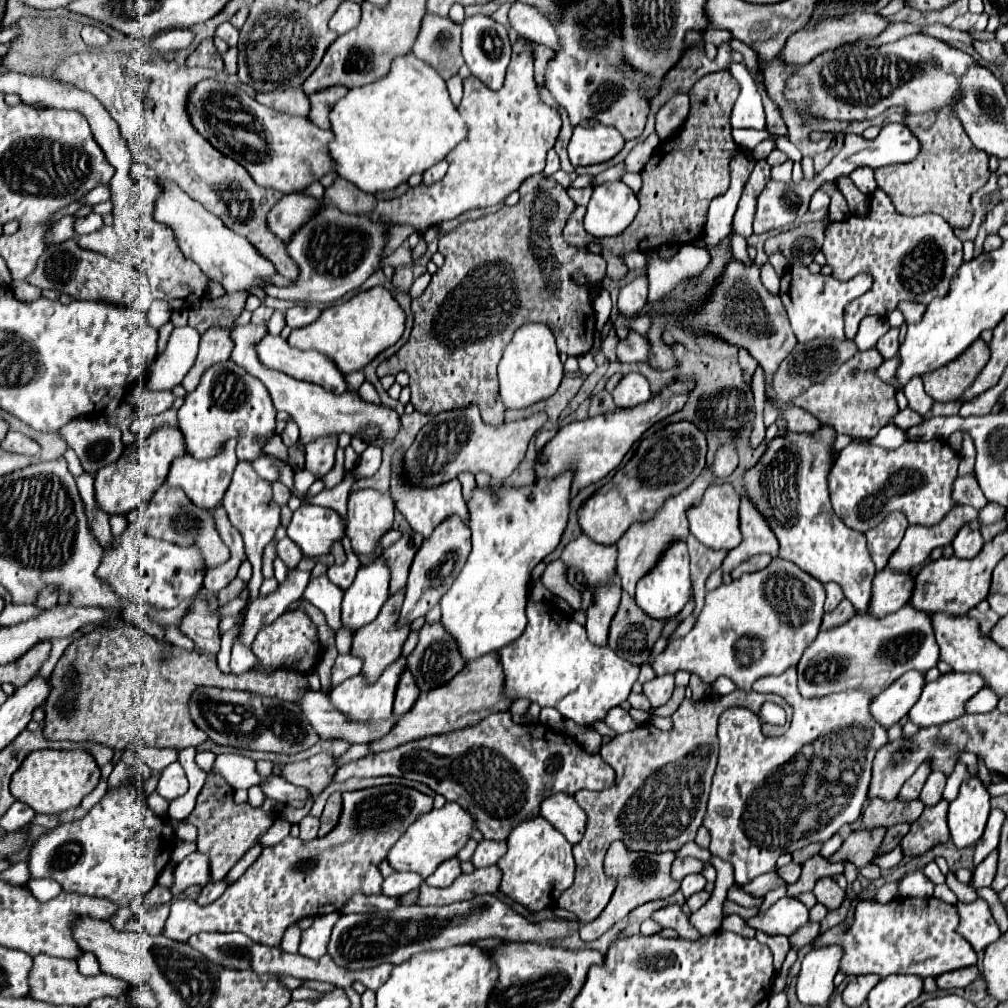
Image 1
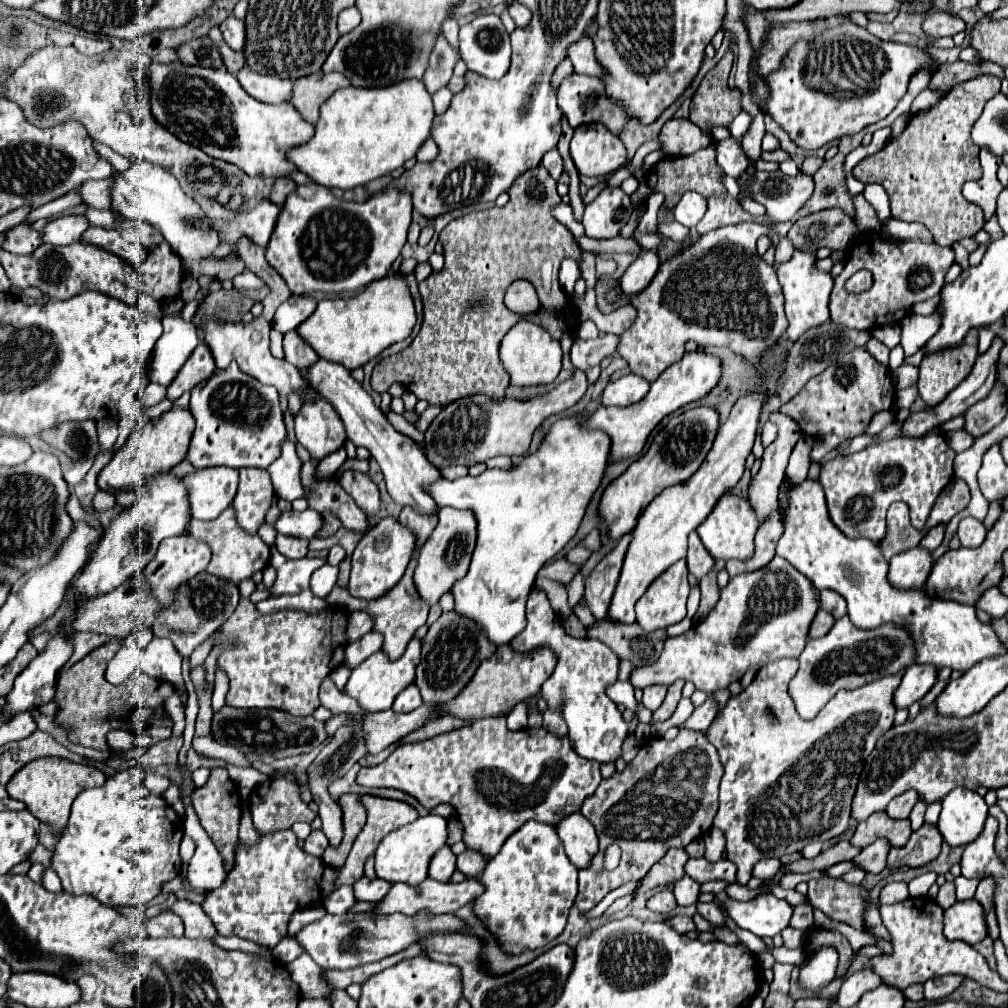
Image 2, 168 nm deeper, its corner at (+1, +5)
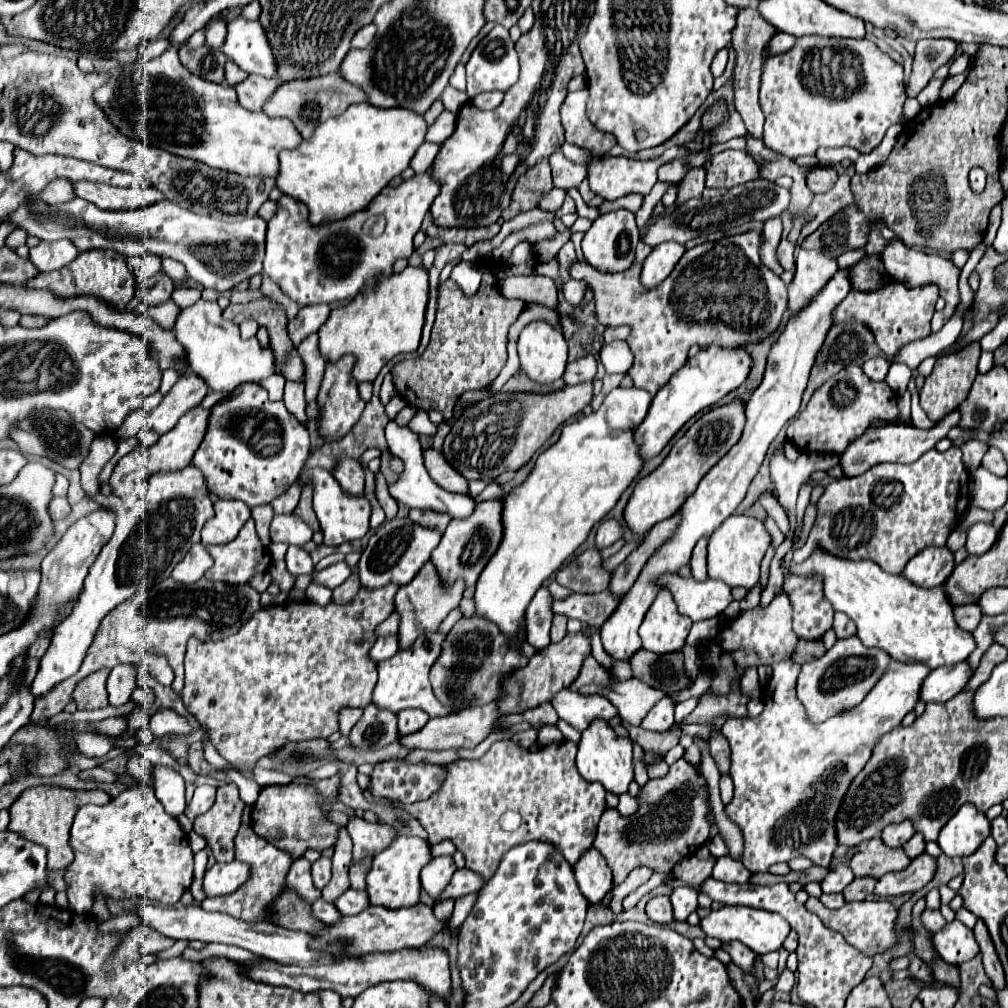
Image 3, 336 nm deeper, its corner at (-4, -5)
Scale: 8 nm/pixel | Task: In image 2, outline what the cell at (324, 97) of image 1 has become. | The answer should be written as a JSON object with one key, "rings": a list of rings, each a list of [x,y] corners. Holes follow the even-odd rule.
{"rings":[[[315,72],[313,76],[303,76],[301,80],[295,82],[293,88],[293,106],[301,112],[301,116],[311,122],[317,124],[319,120],[319,106],[339,88],[349,86],[349,80],[345,76],[341,76],[339,72],[331,72],[331,74],[323,74],[323,72]]]}

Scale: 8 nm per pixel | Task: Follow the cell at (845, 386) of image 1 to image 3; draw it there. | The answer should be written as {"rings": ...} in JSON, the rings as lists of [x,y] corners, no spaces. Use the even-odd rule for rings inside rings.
{"rings":[[[848,366],[812,394],[806,410],[798,412],[798,416],[788,424],[786,438],[802,452],[842,454],[842,450],[846,450],[846,446],[858,438],[858,434],[864,434],[874,420],[888,424],[896,424],[900,420],[898,394],[890,390],[886,382],[872,382],[866,378],[860,366]]]}

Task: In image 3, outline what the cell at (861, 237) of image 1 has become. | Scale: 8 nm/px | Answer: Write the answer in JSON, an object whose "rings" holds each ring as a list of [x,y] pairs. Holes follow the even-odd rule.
{"rings":[[[886,282],[880,290],[874,290],[874,292],[852,290],[840,302],[840,306],[834,314],[834,322],[844,322],[852,316],[862,320],[862,322],[868,322],[870,330],[876,336],[880,350],[892,360],[900,352],[902,346],[930,336],[930,320],[934,314],[936,300],[938,300],[938,288],[936,286],[908,288],[902,282]]]}

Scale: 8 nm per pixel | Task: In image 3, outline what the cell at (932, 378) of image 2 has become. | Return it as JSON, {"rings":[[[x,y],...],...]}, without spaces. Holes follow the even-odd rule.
{"rings":[[[978,342],[968,344],[958,354],[938,356],[932,374],[924,380],[924,386],[918,390],[920,406],[924,408],[924,412],[928,414],[928,418],[932,422],[940,422],[946,414],[954,412],[966,400],[966,394],[970,392],[970,386],[972,386],[972,382],[974,382],[974,378],[978,374],[978,370],[976,370],[978,358],[980,358],[980,344]]]}

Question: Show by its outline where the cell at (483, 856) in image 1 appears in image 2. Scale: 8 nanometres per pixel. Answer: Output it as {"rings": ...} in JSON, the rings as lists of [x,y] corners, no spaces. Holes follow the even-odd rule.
{"rings":[[[465,850],[457,856],[457,870],[461,870],[465,876],[481,876],[485,866],[487,858],[477,850]]]}

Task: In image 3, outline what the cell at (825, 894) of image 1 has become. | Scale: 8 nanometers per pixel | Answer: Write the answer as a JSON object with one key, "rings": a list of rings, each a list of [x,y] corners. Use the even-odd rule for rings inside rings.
{"rings":[[[808,898],[806,908],[814,914],[820,916],[820,920],[824,922],[826,928],[840,932],[848,944],[852,944],[854,948],[862,950],[868,956],[876,956],[882,954],[890,948],[894,948],[898,944],[898,936],[896,936],[896,920],[898,920],[898,908],[894,908],[888,900],[874,900],[874,902],[850,902],[844,904],[838,910],[828,910],[818,898]]]}

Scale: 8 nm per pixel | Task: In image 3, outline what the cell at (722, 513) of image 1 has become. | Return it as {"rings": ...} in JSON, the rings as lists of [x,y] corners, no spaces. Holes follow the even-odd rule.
{"rings":[[[746,514],[730,516],[710,536],[710,542],[708,542],[708,576],[726,582],[730,588],[740,586],[740,588],[750,590],[752,586],[758,584],[760,562],[762,562],[770,542],[772,542],[772,538],[760,520],[750,518]]]}

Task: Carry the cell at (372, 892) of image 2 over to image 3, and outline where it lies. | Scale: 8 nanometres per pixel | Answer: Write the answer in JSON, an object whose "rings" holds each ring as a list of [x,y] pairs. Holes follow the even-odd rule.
{"rings":[[[348,890],[346,894],[342,894],[340,898],[336,898],[334,902],[336,910],[344,916],[354,916],[358,914],[360,910],[368,908],[368,902],[366,902],[366,892],[364,890]]]}

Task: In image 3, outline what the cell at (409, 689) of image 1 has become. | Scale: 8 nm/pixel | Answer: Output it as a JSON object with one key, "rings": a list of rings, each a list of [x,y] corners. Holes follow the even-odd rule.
{"rings":[[[406,708],[398,712],[398,736],[408,736],[422,730],[428,720],[430,716],[418,708]]]}

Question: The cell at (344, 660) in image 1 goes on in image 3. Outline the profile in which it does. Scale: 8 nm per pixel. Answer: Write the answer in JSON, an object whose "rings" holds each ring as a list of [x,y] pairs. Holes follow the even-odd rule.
{"rings":[[[392,634],[392,636],[380,636],[374,644],[374,648],[370,650],[370,656],[372,660],[380,662],[380,660],[386,660],[390,656],[394,656],[398,652],[398,634]]]}

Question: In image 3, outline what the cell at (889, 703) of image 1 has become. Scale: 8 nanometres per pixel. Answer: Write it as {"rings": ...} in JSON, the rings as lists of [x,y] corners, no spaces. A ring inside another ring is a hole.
{"rings":[[[960,662],[958,666],[942,666],[938,670],[932,670],[922,686],[920,698],[928,702],[948,702],[958,692],[966,688],[970,678],[974,676],[974,670],[968,662]]]}

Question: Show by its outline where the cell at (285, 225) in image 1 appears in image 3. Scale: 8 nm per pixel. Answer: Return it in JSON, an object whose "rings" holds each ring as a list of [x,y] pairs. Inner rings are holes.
{"rings":[[[74,198],[58,206],[44,202],[20,206],[6,218],[6,222],[14,224],[20,230],[26,230],[28,236],[36,236],[42,242],[66,238],[78,250],[100,248],[114,250],[124,256],[144,256],[148,252],[158,258],[172,258],[182,262],[190,278],[194,278],[202,288],[216,288],[218,292],[232,290],[242,280],[262,272],[266,222],[260,216],[230,224],[210,216],[194,214],[168,200],[138,210],[104,212],[100,208],[94,208],[90,202]]]}

